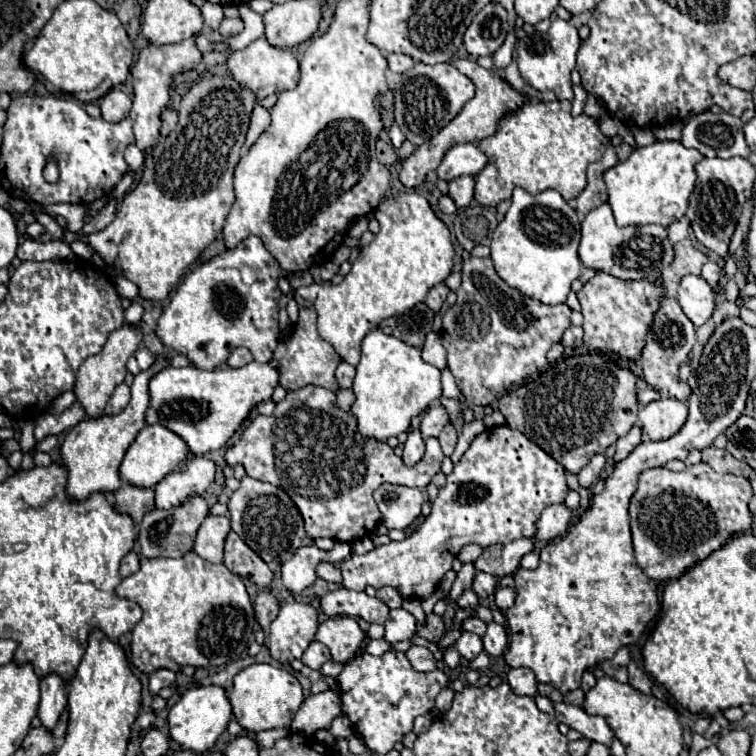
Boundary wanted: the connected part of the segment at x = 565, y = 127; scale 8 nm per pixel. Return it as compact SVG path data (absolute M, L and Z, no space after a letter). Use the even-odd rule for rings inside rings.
M542 101L542 103L526 103L516 111L506 113L498 121L498 129L494 135L484 137L478 143L478 149L488 157L488 165L476 175L476 191L474 199L484 207L496 207L500 201L512 197L514 187L522 187L528 193L536 195L546 189L558 191L566 201L578 197L578 193L586 187L586 167L592 161L602 159L606 151L606 135L600 131L598 121L588 115L570 115L570 101Z

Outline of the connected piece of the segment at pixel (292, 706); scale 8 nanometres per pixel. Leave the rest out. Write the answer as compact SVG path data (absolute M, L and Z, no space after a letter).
M254 663L242 669L234 677L234 689L228 695L228 699L232 705L232 713L236 715L240 727L246 731L258 733L266 729L290 727L294 713L304 701L304 695L302 695L302 685L288 671L274 667L274 665L266 665L266 663Z

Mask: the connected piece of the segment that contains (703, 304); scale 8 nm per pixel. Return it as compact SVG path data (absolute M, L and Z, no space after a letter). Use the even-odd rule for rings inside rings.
M686 275L678 287L678 303L694 327L700 327L714 311L712 287L698 275Z

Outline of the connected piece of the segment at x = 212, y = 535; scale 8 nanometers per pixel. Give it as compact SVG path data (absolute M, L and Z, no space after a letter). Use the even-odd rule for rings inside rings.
M208 515L206 521L198 529L198 535L194 541L194 551L210 563L222 563L224 539L228 533L230 533L228 517Z

